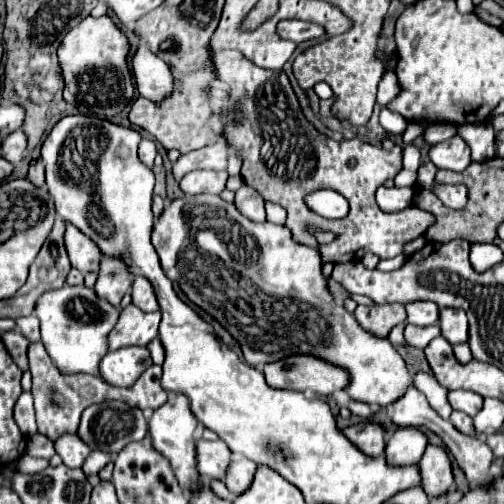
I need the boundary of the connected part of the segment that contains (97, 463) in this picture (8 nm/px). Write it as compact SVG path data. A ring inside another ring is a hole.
M94 450L88 458L86 458L86 462L84 462L84 466L82 466L82 470L84 470L84 474L86 476L90 476L90 474L98 474L104 466L106 466L106 462L110 462L110 454L106 454L106 452L102 452L102 450Z

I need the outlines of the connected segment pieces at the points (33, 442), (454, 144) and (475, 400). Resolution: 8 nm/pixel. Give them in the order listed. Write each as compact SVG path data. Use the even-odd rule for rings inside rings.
M34 434L32 438L28 438L28 448L26 448L26 454L30 456L40 456L40 458L46 458L50 460L56 452L54 452L54 442L44 438L42 434Z
M460 136L434 144L430 148L428 156L438 168L446 168L446 170L454 170L454 172L462 172L470 164L470 148L466 146L466 142Z
M455 390L448 392L448 400L454 410L463 411L468 416L474 416L483 404L483 397L472 391Z

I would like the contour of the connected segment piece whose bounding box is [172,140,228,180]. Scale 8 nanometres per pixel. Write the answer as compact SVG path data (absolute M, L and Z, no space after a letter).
M220 140L218 144L212 146L204 146L200 150L192 150L188 154L182 154L174 166L172 166L172 174L176 180L180 180L184 174L198 170L198 168L212 168L212 170L224 170L226 168L226 160L228 160L228 146L224 140Z

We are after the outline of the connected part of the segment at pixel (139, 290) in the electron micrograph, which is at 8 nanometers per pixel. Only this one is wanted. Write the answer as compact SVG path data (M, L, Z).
M136 278L132 284L132 302L144 310L144 312L154 312L158 310L158 302L154 296L154 290L146 278Z

